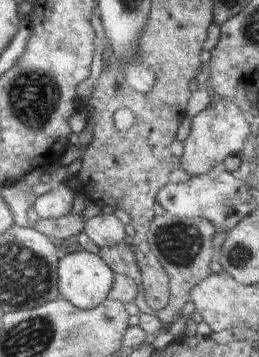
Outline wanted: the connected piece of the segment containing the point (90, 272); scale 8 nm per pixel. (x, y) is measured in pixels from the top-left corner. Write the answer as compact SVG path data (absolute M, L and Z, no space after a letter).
M85 250L61 257L57 277L60 296L79 309L99 307L108 299L115 279L101 255Z

